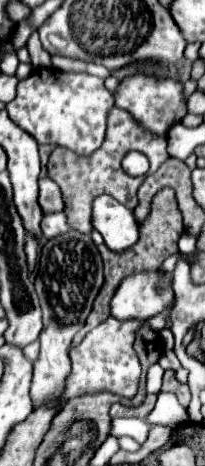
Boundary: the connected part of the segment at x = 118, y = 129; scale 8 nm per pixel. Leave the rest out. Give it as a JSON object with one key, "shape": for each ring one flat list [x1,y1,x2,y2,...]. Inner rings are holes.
{"shape":[[110,108,106,122,108,122,108,128,106,128,104,144,96,152,92,152,90,156,78,156,78,154,74,154,74,152,70,152,62,146,56,146,50,154,50,160,48,160,48,176,60,186,62,196,64,196,64,214,68,218,68,226,78,230,78,232,86,232,86,234,92,232,90,204,92,204,94,196,110,194,118,202,122,202,126,208,134,210,138,206,136,192,138,192,140,184,144,182,144,176,132,178,122,170,120,162,126,156,126,152,138,150,138,152,146,154,146,158,150,160,148,174,156,172,160,168,160,164,164,164,170,158,168,152,166,152,166,140,144,132,138,126,138,122,126,110]]}

